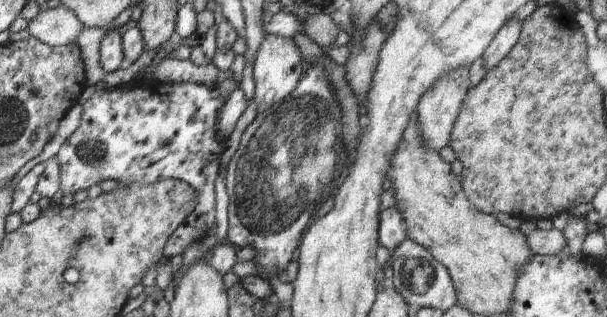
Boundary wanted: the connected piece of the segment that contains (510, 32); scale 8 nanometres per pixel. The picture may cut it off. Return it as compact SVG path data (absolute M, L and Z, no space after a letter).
M517 16L509 18L502 29L499 30L498 35L488 45L488 49L481 58L484 61L484 67L486 71L492 71L496 68L496 65L500 63L508 53L512 50L512 47L518 43L518 39L521 35L522 22L518 21Z

